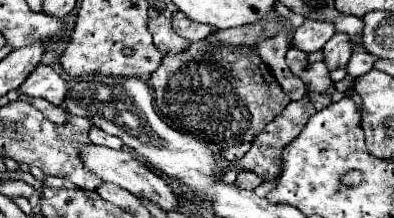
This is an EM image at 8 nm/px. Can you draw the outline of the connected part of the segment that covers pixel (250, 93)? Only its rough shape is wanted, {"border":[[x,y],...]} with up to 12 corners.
{"border":[[209,39],[151,73],[173,129],[227,149],[291,101],[253,47]]}

